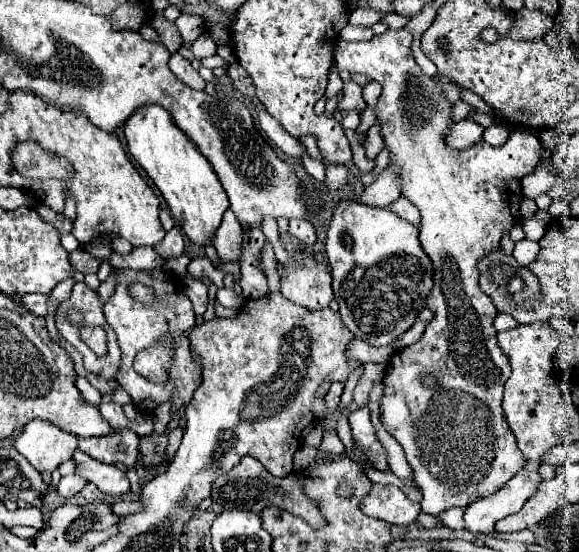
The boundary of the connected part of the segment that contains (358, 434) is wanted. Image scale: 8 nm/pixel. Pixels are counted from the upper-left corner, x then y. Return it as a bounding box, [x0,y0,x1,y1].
[349,408,389,470]

